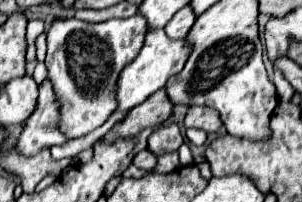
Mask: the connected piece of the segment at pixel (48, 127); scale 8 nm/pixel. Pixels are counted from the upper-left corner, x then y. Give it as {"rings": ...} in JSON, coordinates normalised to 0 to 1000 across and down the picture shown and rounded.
{"rings":[[[152,396],[132,426],[126,475],[126,535],[119,554],[86,594],[86,624],[53,703],[53,743],[66,762],[119,762],[132,733],[166,733],[185,713],[212,713],[212,673],[199,673],[199,644],[185,634],[185,485],[172,475],[172,416]]]}

